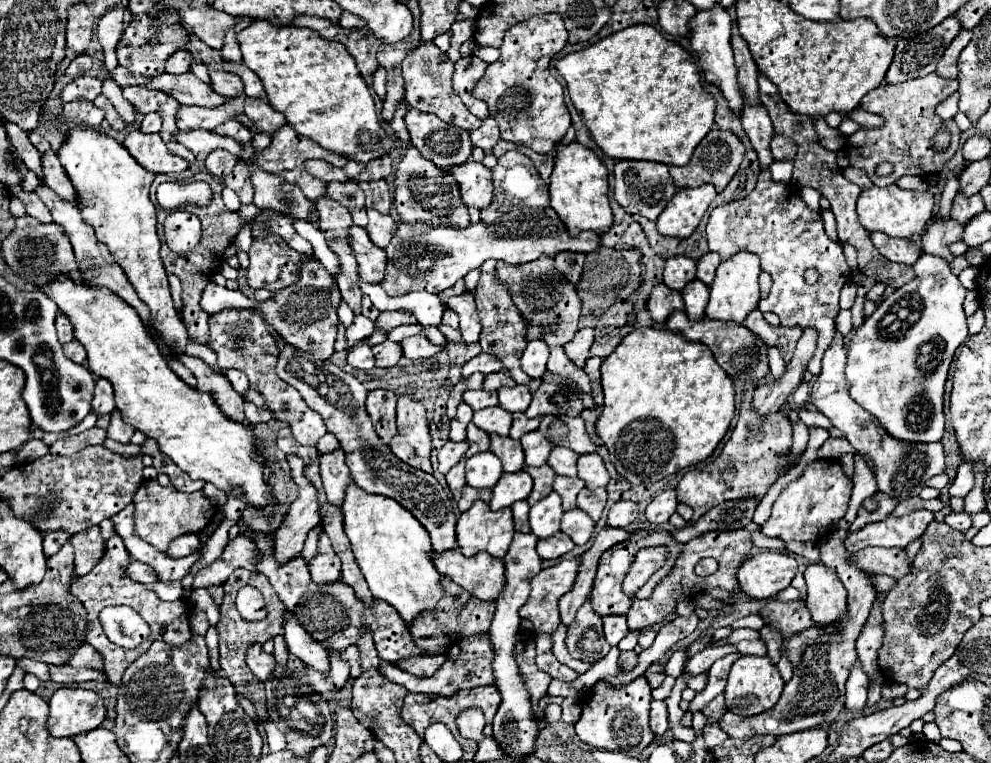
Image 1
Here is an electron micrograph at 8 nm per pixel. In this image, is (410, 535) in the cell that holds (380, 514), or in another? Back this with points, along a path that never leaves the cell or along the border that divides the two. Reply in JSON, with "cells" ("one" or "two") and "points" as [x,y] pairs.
{"cells":"one","points":[[395,529]]}

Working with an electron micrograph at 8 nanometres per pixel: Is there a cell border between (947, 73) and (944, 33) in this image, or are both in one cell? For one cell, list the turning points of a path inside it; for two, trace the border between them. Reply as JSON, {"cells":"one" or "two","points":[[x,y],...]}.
{"cells":"two","points":[[936,72],[938,61],[950,46],[950,43],[954,41],[963,29]]}

